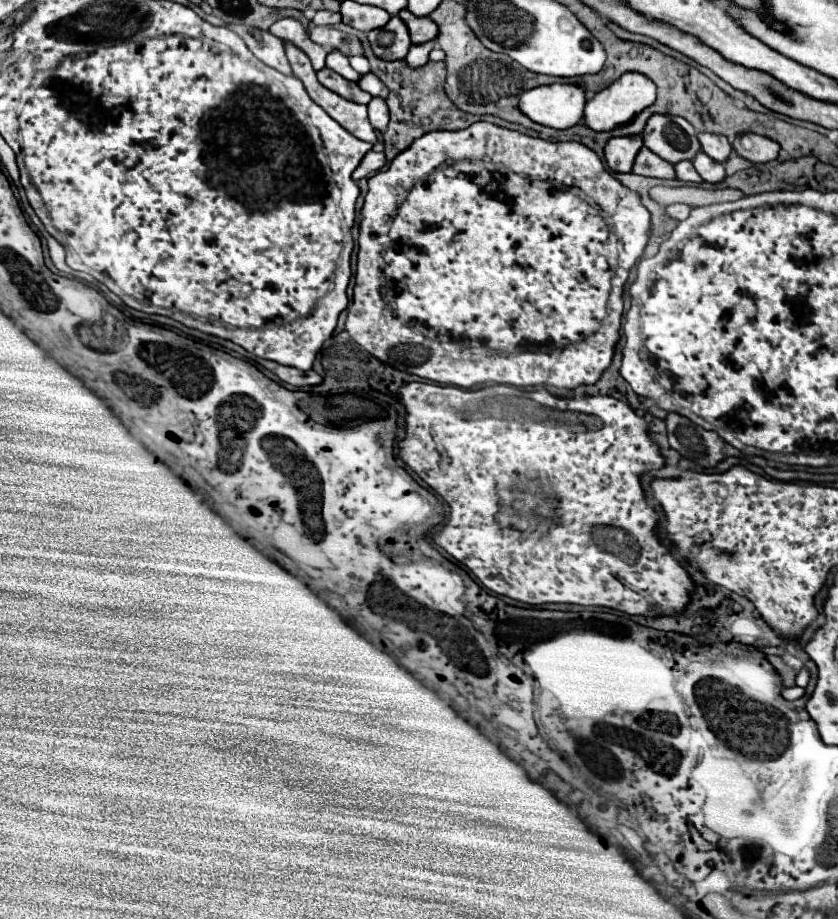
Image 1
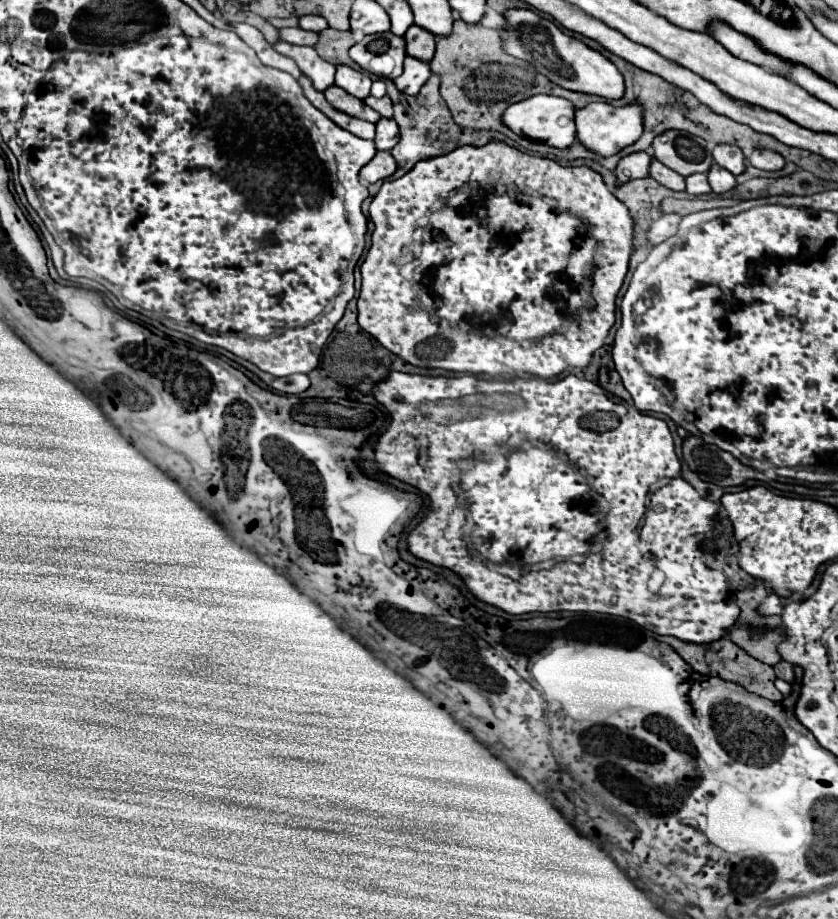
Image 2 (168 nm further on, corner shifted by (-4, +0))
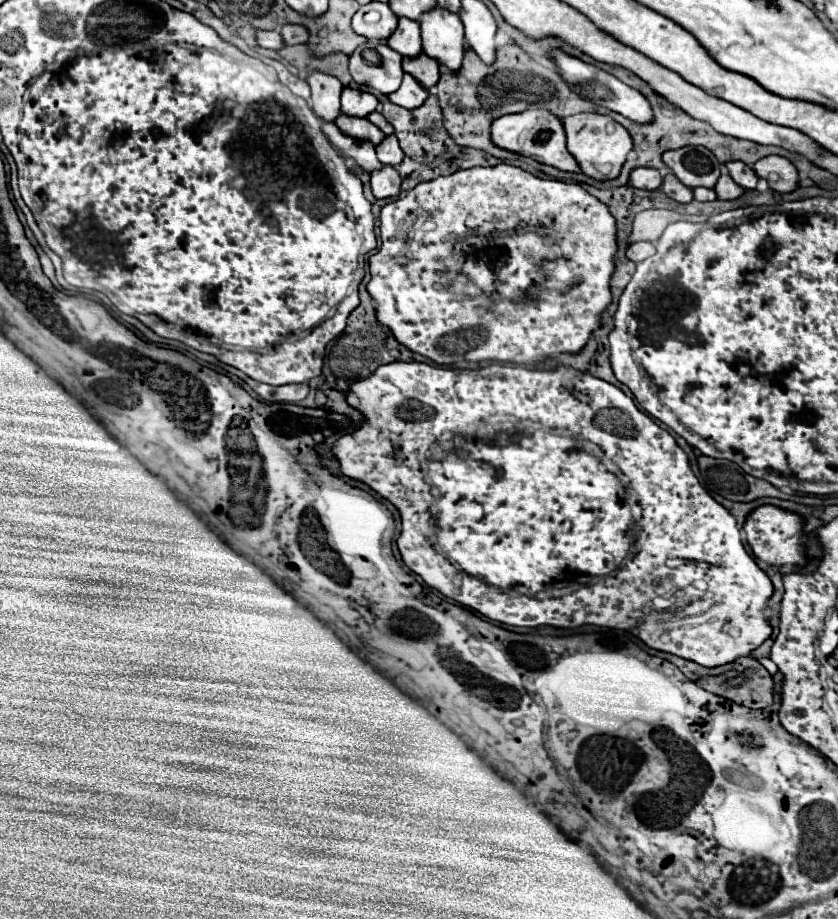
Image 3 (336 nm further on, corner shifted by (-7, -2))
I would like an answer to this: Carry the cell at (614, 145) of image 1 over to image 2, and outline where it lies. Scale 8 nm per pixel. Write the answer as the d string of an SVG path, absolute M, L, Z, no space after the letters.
M645 151L639 153L631 153L627 157L623 157L615 169L615 175L625 183L625 181L633 181L633 179L643 179L649 177L649 165L651 165L651 157Z

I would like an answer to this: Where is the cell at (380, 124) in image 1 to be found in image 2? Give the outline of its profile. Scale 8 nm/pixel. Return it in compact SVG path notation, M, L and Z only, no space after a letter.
M379 119L377 135L375 135L375 149L377 151L391 151L399 143L399 127L393 119Z

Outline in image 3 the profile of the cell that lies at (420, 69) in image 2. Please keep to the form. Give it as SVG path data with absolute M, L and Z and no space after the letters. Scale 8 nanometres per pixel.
M410 73L404 75L404 81L402 81L400 89L388 95L388 99L392 103L396 103L396 105L400 105L404 109L416 109L416 107L420 107L426 101L426 97L428 97L428 91Z

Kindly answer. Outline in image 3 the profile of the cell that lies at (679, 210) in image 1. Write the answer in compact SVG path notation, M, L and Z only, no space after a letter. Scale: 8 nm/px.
M638 241L638 243L632 243L628 247L628 253L626 255L630 255L632 261L638 263L638 261L644 261L646 257L650 257L654 253L656 253L656 245L652 241Z

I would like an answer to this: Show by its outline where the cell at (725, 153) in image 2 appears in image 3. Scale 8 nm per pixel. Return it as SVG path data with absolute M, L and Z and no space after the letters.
M728 161L728 163L726 163L726 169L728 169L730 177L732 177L738 185L742 185L744 189L754 189L754 187L756 187L758 177L756 177L756 173L752 171L752 167L748 167L746 163L742 163L742 161Z

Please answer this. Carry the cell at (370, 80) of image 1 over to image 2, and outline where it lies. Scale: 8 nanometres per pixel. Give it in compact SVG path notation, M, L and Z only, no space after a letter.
M369 95L367 99L365 99L365 103L371 107L371 109L375 109L381 117L385 117L385 119L391 119L393 117L393 105L391 105L391 99L385 95L383 99L377 99L377 97L373 97L373 95Z

